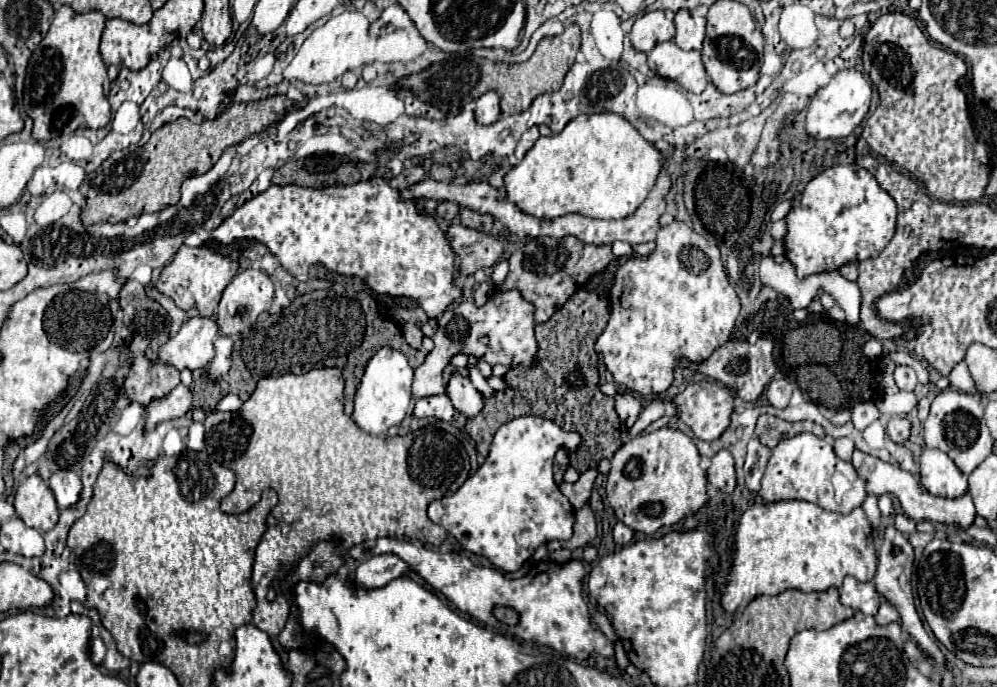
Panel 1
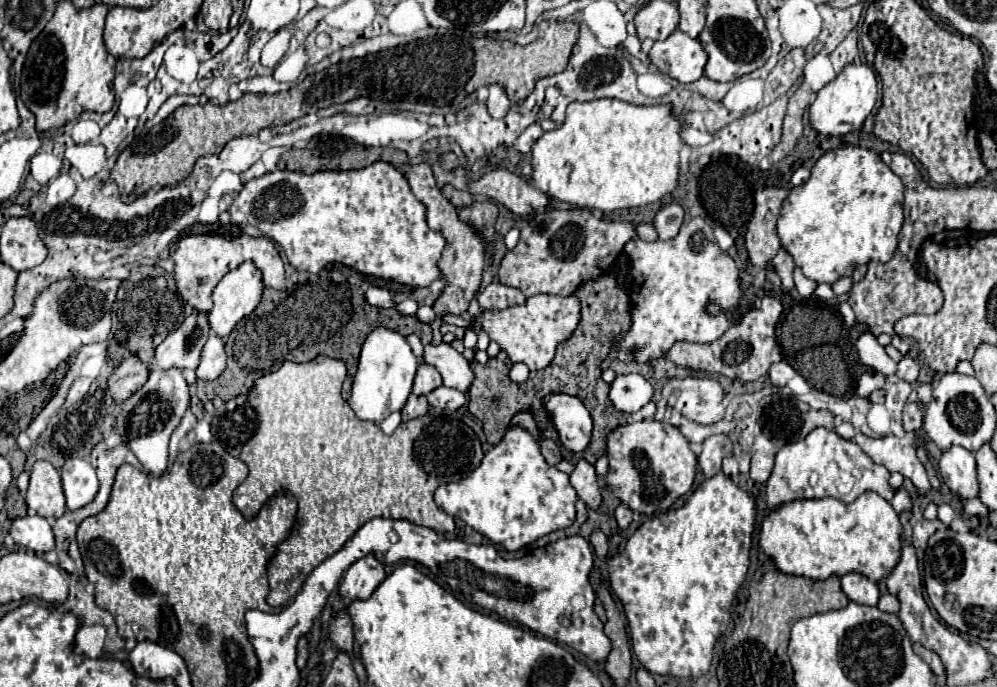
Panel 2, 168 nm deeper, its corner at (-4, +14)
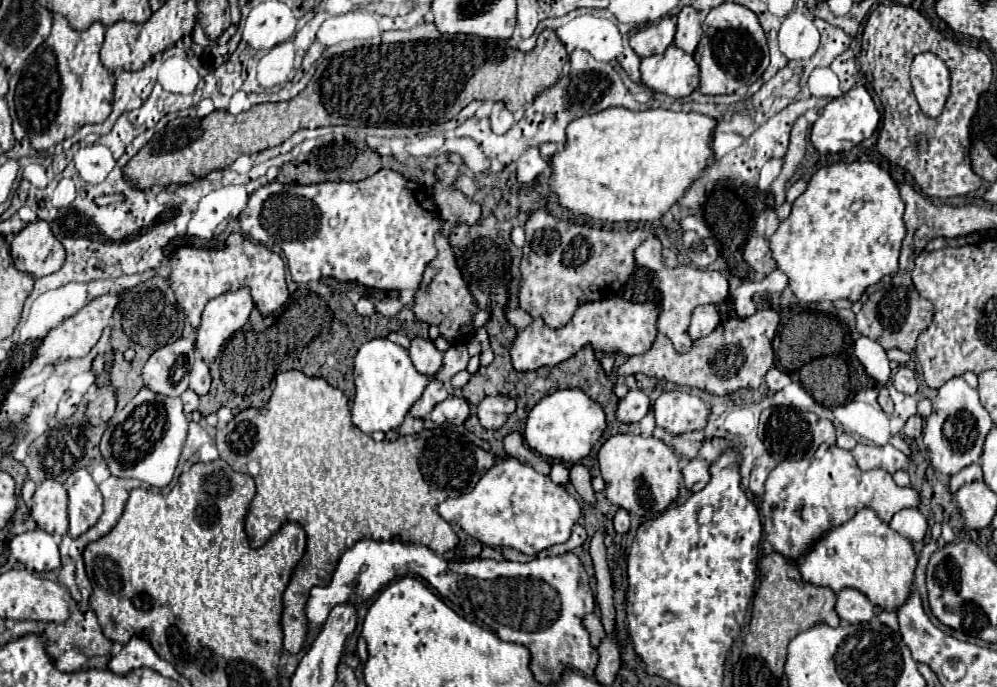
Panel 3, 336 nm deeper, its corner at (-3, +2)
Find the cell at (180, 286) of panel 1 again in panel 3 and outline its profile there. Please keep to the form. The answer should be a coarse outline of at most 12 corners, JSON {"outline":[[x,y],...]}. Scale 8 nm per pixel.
{"outline":[[230,234],[182,246],[170,286],[194,328],[208,300],[250,288],[264,316],[288,298],[282,258]]}

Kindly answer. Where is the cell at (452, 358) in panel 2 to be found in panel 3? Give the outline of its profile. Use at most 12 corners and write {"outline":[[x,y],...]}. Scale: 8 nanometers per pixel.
{"outline":[[414,338],[410,358],[424,376],[442,370],[444,354],[432,340]]}

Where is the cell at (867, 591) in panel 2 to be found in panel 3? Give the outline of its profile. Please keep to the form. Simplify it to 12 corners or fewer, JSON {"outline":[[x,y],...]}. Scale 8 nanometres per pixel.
{"outline":[[844,588],[836,612],[850,624],[868,622],[874,604],[860,590]]}

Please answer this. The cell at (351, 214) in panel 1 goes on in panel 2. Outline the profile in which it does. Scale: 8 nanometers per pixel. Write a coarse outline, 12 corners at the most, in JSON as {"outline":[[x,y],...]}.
{"outline":[[389,162],[249,180],[297,270],[429,286],[445,238]]}

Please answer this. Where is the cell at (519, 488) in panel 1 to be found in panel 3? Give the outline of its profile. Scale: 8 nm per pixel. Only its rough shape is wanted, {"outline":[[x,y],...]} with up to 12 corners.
{"outline":[[496,462],[438,514],[524,554],[570,538],[580,506],[532,466]]}

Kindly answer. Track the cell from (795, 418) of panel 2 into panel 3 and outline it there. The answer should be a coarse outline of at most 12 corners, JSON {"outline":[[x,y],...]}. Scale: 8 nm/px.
{"outline":[[776,406],[764,446],[776,460],[800,460],[834,444],[834,424]]}

